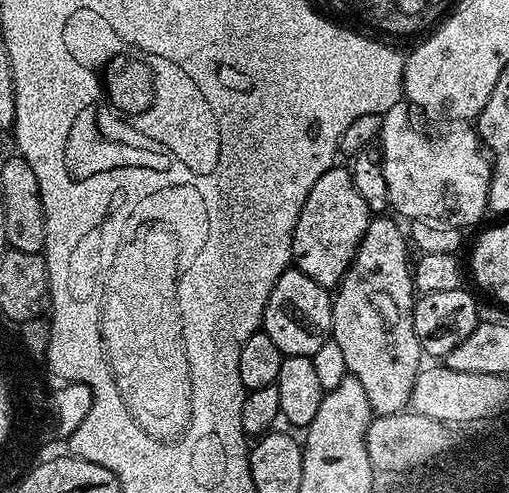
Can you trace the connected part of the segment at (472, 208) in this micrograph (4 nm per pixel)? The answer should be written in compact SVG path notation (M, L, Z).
M400 102L391 105L381 116L379 162L383 181L387 181L390 208L394 212L397 210L398 216L406 215L409 221L437 219L444 216L441 214L449 195L449 207L453 212L447 215L448 223L462 229L475 226L489 211L489 178L493 176L491 160L480 135L472 126L461 125L446 139L428 139L413 124L408 110L410 108Z

